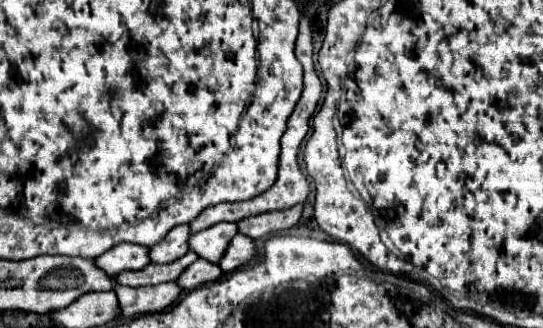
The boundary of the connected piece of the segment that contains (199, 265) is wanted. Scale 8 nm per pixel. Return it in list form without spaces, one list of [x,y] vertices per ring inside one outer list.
[[[197,259],[191,267],[187,267],[187,271],[183,271],[183,275],[181,275],[181,279],[177,279],[177,283],[185,291],[191,291],[191,289],[201,287],[203,283],[219,281],[221,277],[223,277],[223,271],[217,263],[211,263],[207,259]]]

